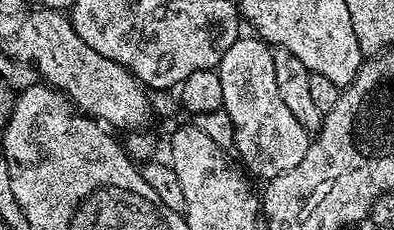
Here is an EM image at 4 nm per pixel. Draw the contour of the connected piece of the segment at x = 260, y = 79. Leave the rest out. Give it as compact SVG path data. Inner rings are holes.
M243 34L233 42L233 46L229 46L229 50L225 50L217 69L224 95L222 108L229 118L233 118L234 151L245 154L242 163L262 178L280 176L285 174L285 170L293 170L293 166L305 158L305 150L312 142L307 129L293 118L293 114L289 114L289 106L281 102L277 80L273 80L271 53L272 49L264 41Z

